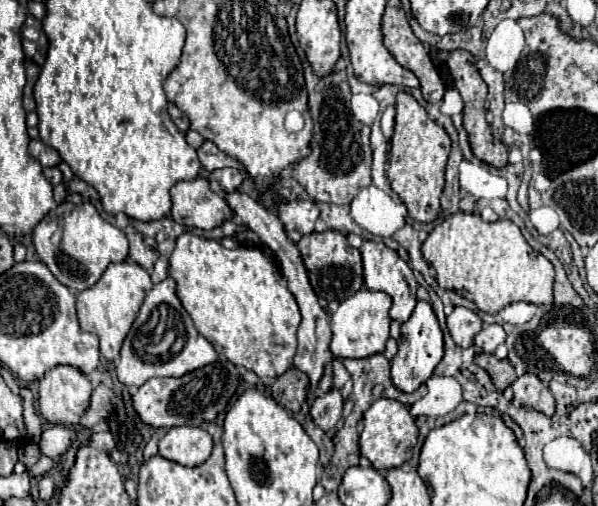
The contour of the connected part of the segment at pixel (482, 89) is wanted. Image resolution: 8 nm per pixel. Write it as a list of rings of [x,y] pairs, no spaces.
[[[454,50],[450,56],[448,56],[448,70],[450,70],[450,76],[454,80],[454,86],[456,90],[460,92],[462,100],[464,100],[464,128],[468,132],[468,142],[470,142],[470,148],[474,152],[476,158],[480,158],[482,162],[490,164],[492,168],[504,168],[508,164],[508,148],[494,140],[488,124],[486,124],[486,108],[484,108],[484,102],[486,102],[486,94],[488,94],[488,88],[484,84],[484,80],[480,78],[478,74],[478,68],[476,68],[476,58],[466,52],[466,50]]]

